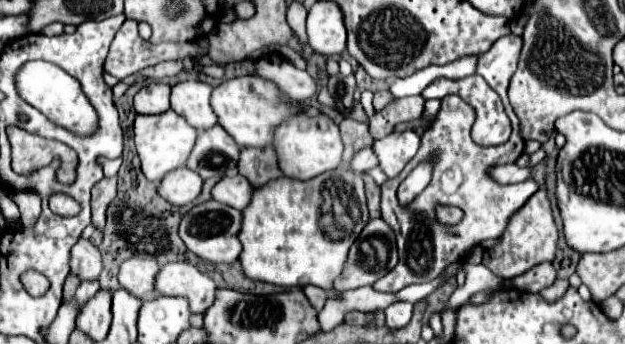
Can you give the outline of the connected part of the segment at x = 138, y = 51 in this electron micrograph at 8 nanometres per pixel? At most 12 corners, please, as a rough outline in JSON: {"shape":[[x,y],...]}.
{"shape":[[125,20],[105,70],[123,80],[157,62],[193,56],[189,42],[155,46]]}

